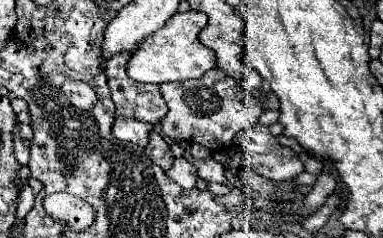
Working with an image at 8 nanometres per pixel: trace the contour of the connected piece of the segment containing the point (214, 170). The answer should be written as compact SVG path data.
M179 142L179 146L185 150L185 158L197 168L197 174L209 183L220 183L227 185L224 167L213 158L207 160L195 160L190 153L187 142Z

